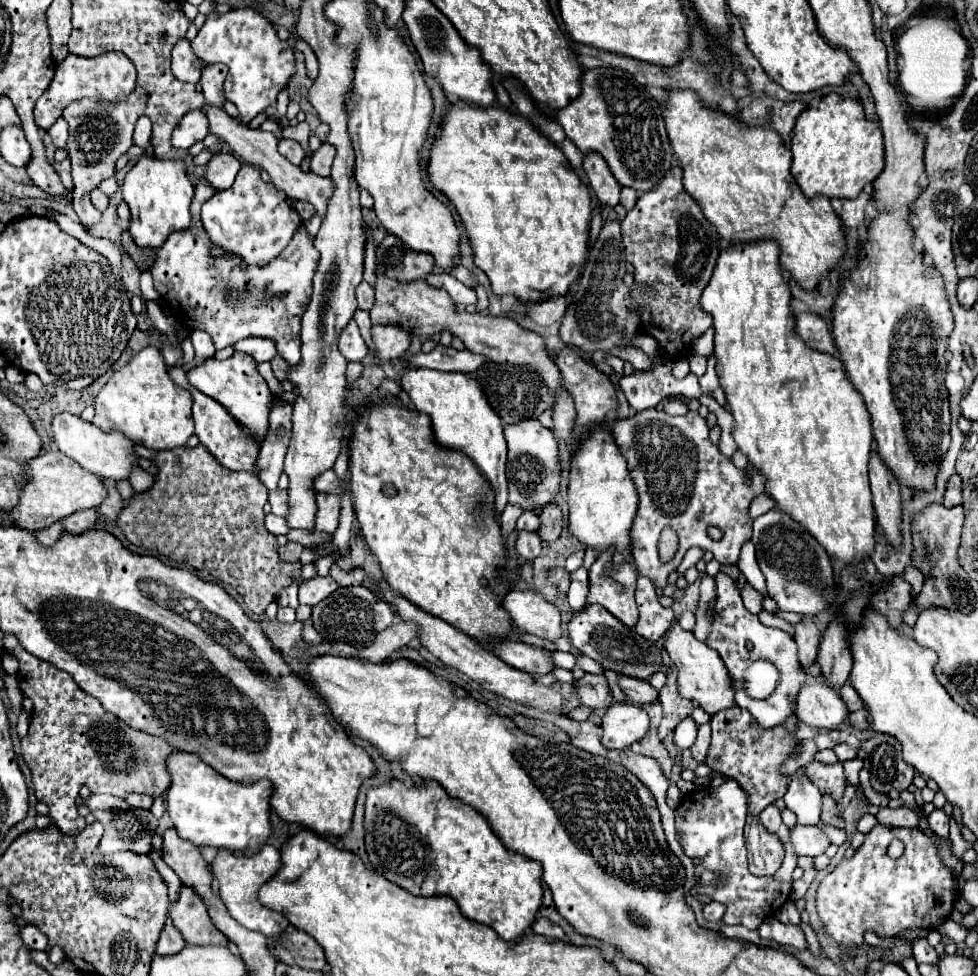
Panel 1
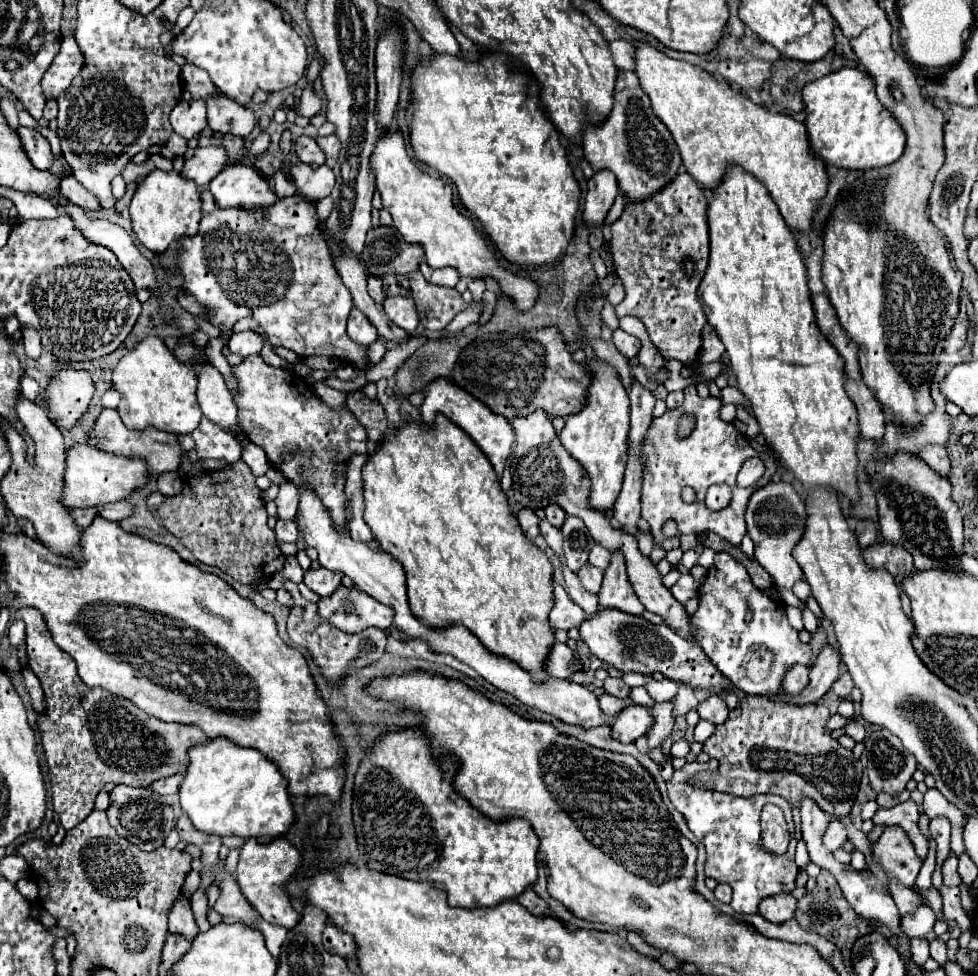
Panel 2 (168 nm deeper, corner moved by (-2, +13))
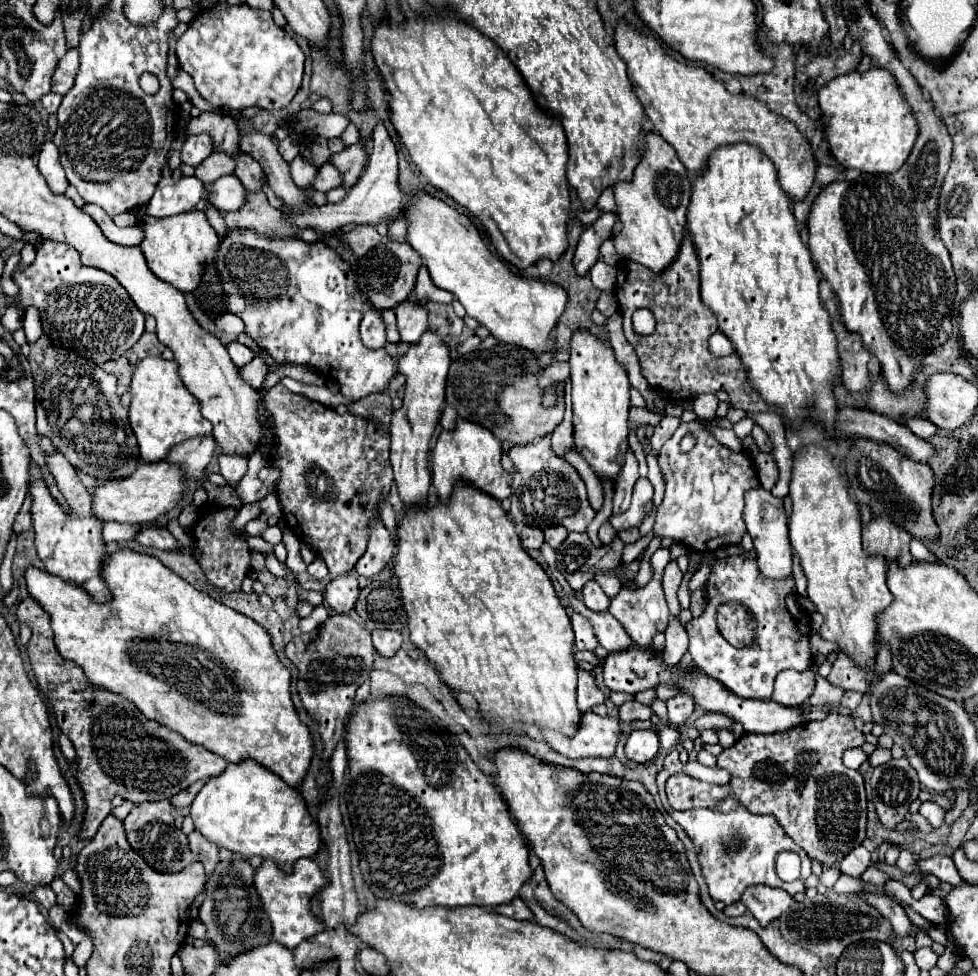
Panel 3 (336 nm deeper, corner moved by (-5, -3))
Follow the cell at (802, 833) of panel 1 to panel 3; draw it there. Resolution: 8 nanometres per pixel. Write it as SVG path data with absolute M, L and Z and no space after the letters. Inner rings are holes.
M857 846L853 848L853 852L849 852L849 856L845 856L845 860L841 860L839 868L843 874L859 878L869 868L869 864L871 864L869 850L865 850L863 846Z

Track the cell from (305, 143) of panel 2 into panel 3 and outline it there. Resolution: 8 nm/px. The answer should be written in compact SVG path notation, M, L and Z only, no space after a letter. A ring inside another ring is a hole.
M325 162L323 166L317 168L317 176L315 176L313 186L317 190L321 190L321 192L327 192L331 188L337 188L337 186L341 186L341 174L337 172L337 168L333 164Z

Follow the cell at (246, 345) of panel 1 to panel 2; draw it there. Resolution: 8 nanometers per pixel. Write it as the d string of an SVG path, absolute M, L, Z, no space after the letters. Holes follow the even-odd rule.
M238 332L238 334L232 334L232 340L228 342L228 350L232 354L240 354L240 356L260 354L260 350L262 350L262 338L256 332Z

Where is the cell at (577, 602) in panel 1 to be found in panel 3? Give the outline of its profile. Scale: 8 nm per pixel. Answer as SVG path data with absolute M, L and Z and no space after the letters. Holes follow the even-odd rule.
M595 580L587 582L587 584L583 586L581 594L583 594L583 600L585 600L585 606L587 606L587 608L591 608L591 610L595 610L595 612L603 612L603 610L609 608L609 602L611 602L611 600L605 596L605 592L599 588L599 584L597 584Z

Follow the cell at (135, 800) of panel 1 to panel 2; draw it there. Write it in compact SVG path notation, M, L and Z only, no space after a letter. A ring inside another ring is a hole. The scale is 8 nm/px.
M174 774L170 778L162 778L158 782L154 782L150 788L158 794L176 794L180 788L180 782L184 780L184 774Z

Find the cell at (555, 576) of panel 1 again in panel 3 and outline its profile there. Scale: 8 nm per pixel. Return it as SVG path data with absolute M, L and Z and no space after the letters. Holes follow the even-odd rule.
M571 532L565 542L557 548L557 568L567 578L573 590L581 590L587 580L593 580L595 574L605 566L605 572L617 568L625 544L615 536L605 548L593 546L587 532Z

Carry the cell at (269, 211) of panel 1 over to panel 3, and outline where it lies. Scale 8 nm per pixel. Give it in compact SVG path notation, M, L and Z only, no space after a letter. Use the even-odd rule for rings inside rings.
M235 174L221 176L213 184L209 184L209 202L219 212L237 212L245 204L245 188L239 184Z

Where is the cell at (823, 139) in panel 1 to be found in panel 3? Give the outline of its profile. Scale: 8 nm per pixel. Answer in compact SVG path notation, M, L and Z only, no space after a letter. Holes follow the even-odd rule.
M871 68L865 74L851 72L837 76L821 88L819 108L829 152L843 168L871 174L891 174L897 172L909 158L917 138L917 122L911 108L901 98L891 72Z

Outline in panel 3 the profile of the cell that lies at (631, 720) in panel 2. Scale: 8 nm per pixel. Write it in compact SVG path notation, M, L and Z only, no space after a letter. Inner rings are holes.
M633 730L625 742L625 756L637 764L645 764L659 752L659 736L655 730Z

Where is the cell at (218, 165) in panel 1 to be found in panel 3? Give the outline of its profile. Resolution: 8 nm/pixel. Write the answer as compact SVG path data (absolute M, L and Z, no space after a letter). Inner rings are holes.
M183 176L179 182L161 178L153 198L147 204L147 216L173 216L197 206L205 184L197 176Z

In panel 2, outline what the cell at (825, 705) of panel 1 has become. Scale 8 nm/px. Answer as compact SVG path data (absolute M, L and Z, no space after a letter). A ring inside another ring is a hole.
M794 664L786 670L784 674L784 680L782 680L782 688L790 694L798 694L804 690L804 686L808 684L808 666L802 666L802 664Z

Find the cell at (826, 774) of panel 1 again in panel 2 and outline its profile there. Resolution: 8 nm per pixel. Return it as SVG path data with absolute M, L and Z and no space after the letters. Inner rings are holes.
M744 694L740 698L738 708L730 712L728 720L720 724L710 736L710 740L704 742L704 752L708 752L712 758L720 762L716 772L700 772L692 780L692 784L728 792L734 796L756 796L756 794L776 794L788 800L790 806L798 806L802 796L810 796L832 820L840 820L850 814L852 804L856 800L856 792L862 778L862 764L858 758L854 758L852 750L846 750L830 736L830 730L826 730L826 722L830 718L830 710L816 702L816 704L804 704L804 706L792 706L792 704L772 704L770 700L756 698Z

